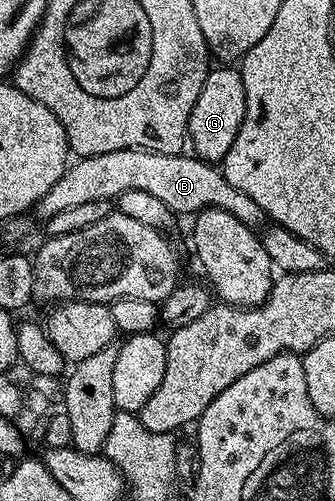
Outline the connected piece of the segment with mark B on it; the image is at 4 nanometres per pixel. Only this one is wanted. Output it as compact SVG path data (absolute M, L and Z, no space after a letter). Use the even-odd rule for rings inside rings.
M141 148L110 150L110 154L82 156L69 163L62 178L58 178L58 182L54 182L54 186L50 186L50 190L46 190L34 205L34 215L37 220L47 222L54 218L54 214L62 214L62 210L82 206L85 202L115 201L116 197L126 194L126 190L146 190L146 194L162 198L174 214L195 214L206 208L221 208L253 230L259 229L266 220L258 202L242 194L238 186L230 186L219 167L197 160L192 154L158 154Z

